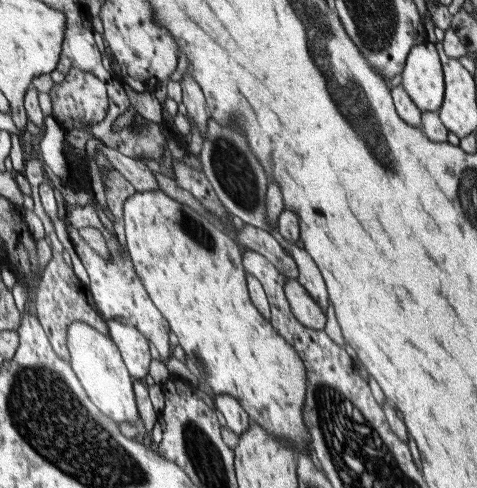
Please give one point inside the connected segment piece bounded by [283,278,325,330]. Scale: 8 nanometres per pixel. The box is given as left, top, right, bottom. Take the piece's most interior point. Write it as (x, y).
(303, 309)

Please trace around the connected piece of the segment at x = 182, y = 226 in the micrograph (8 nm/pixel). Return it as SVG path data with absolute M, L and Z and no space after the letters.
M161 190L135 192L127 198L123 204L123 226L125 250L141 286L145 286L155 310L169 322L171 332L179 340L177 344L193 362L205 386L209 386L215 396L233 396L249 414L251 422L259 424L281 444L293 448L297 456L307 456L309 436L301 412L307 392L305 366L295 348L253 308L243 278L243 268L241 264L233 264L229 260L225 248L225 242L231 240L231 236L217 230L185 204L167 198Z

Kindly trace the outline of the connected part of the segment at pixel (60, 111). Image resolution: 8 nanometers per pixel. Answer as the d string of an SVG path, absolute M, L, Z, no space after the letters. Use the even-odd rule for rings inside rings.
M69 68L65 78L55 84L51 88L53 92L53 98L51 98L51 114L55 118L55 122L63 128L63 132L67 134L69 130L83 130L83 132L89 132L91 126L101 126L105 114L107 114L107 108L109 108L109 100L107 100L107 90L105 90L105 84L95 78L93 74L89 72L83 72L79 68Z

